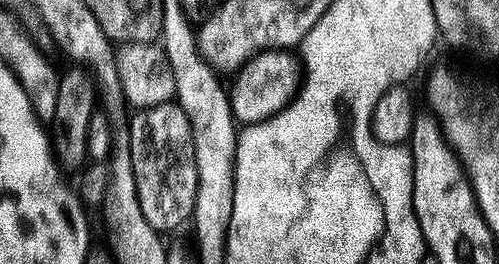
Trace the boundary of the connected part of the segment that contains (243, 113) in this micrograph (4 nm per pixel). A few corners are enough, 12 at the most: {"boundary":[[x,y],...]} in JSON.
{"boundary":[[288,49],[261,51],[230,87],[237,124],[279,115],[302,86]]}

